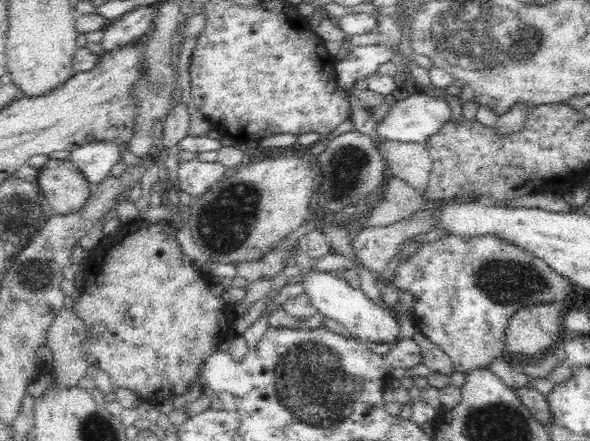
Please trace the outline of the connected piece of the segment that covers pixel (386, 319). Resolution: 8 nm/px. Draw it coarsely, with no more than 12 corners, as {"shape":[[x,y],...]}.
{"shape":[[337,272],[297,274],[311,303],[367,343],[399,341],[394,314]]}

